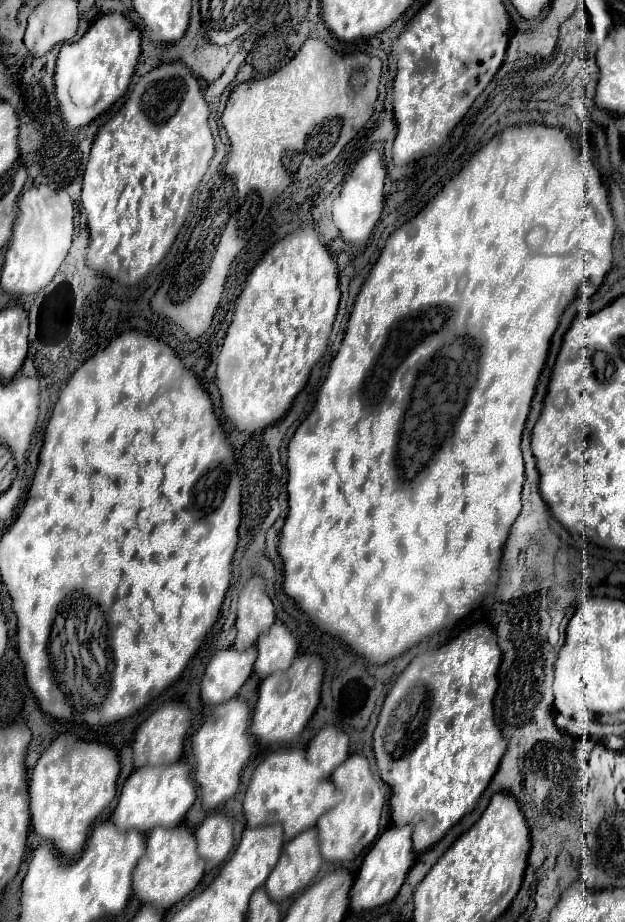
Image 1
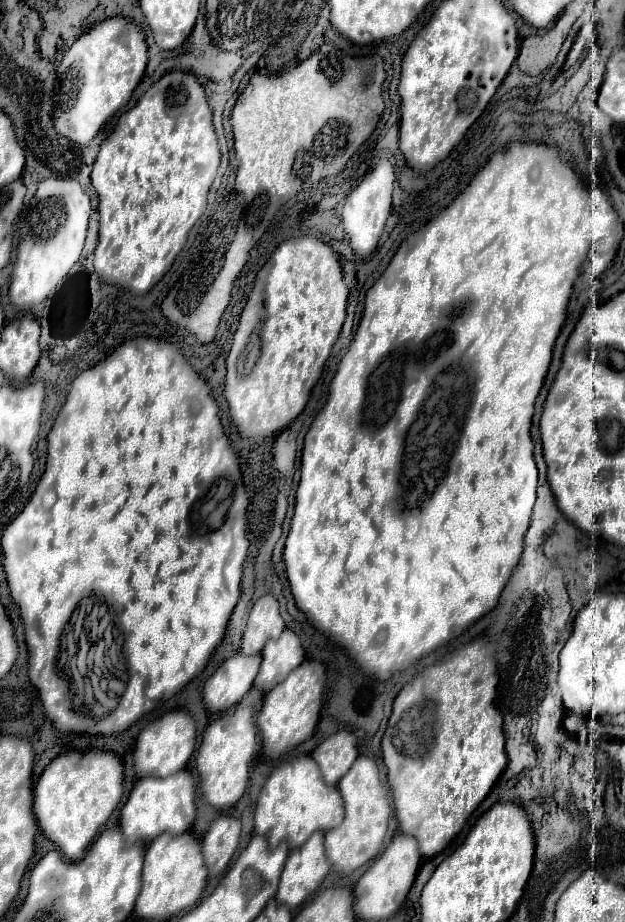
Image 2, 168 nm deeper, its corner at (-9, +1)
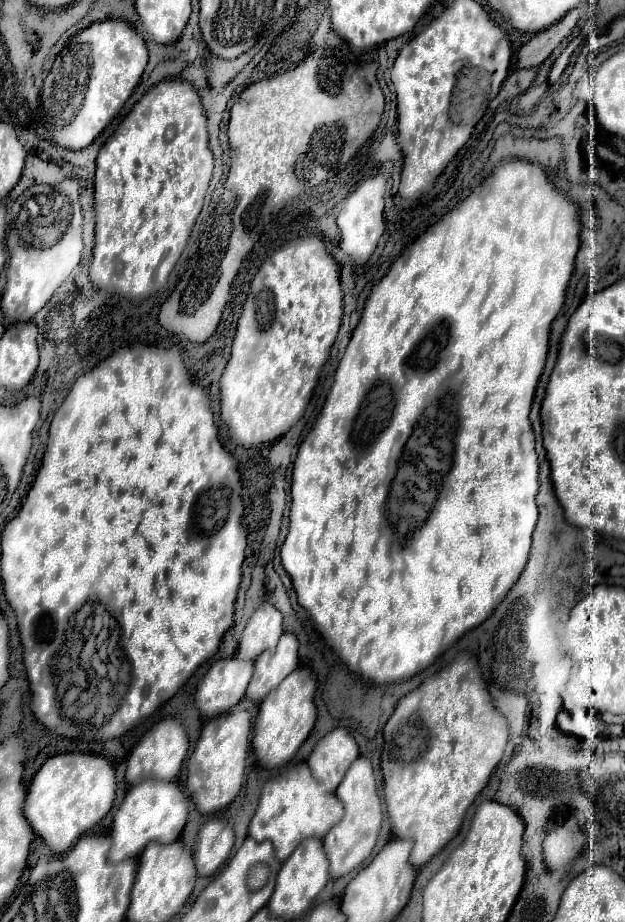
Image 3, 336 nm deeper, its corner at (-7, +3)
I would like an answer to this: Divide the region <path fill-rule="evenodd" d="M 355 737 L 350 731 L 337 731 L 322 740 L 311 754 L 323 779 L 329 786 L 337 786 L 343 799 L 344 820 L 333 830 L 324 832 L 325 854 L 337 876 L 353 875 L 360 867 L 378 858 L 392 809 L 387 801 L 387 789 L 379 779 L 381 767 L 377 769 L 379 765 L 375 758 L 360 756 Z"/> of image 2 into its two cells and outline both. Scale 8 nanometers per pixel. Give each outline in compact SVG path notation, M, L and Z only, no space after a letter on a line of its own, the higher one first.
M337 731L322 740L312 752L312 759L319 765L321 776L329 786L338 785L360 756L355 737L350 731Z
M358 756L349 771L336 785L344 804L344 820L333 830L324 832L324 846L330 868L337 876L350 876L356 870L378 858L383 837L387 833L387 821L392 807L387 801L387 789L379 779L381 767L370 756Z

